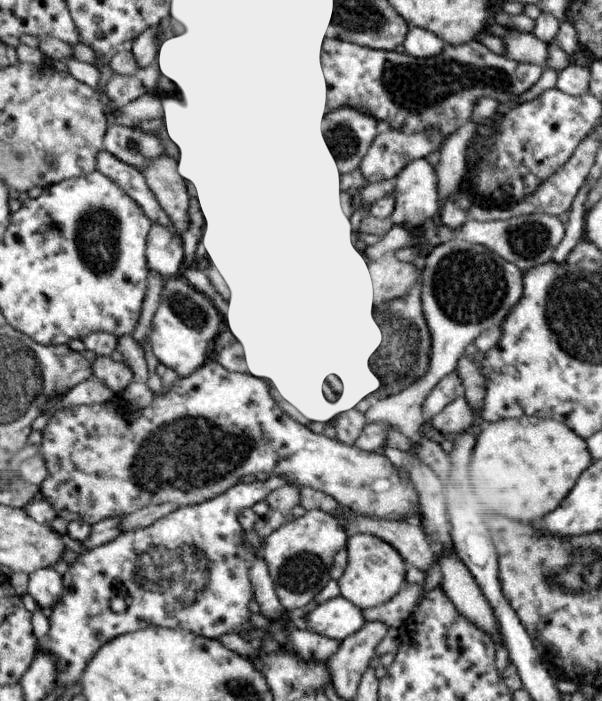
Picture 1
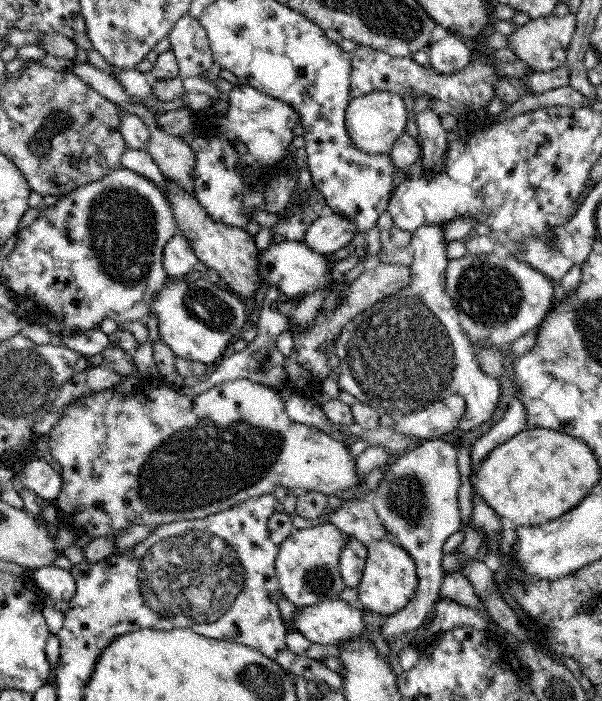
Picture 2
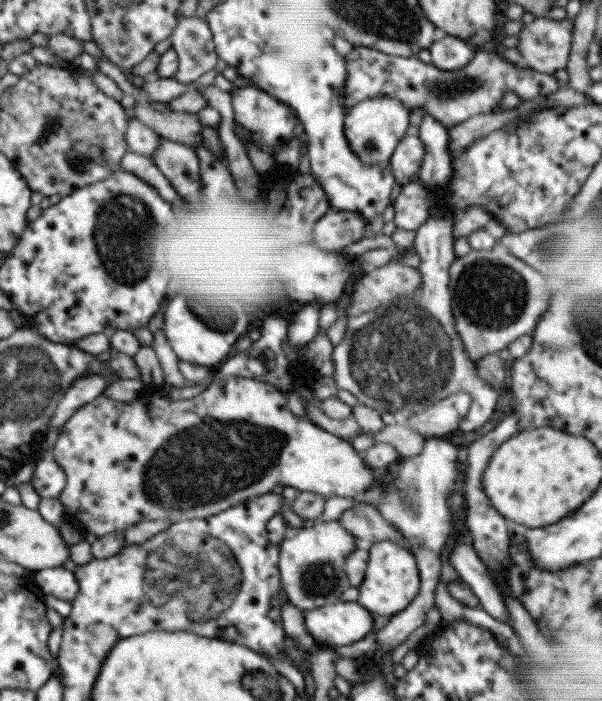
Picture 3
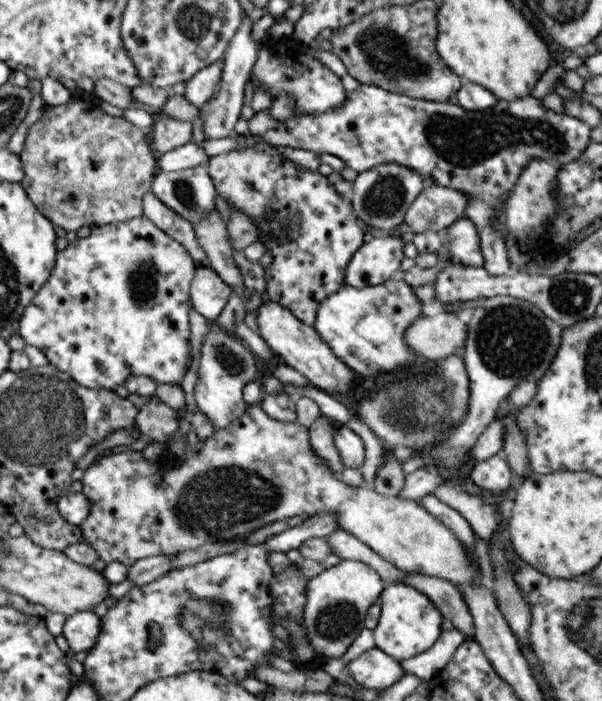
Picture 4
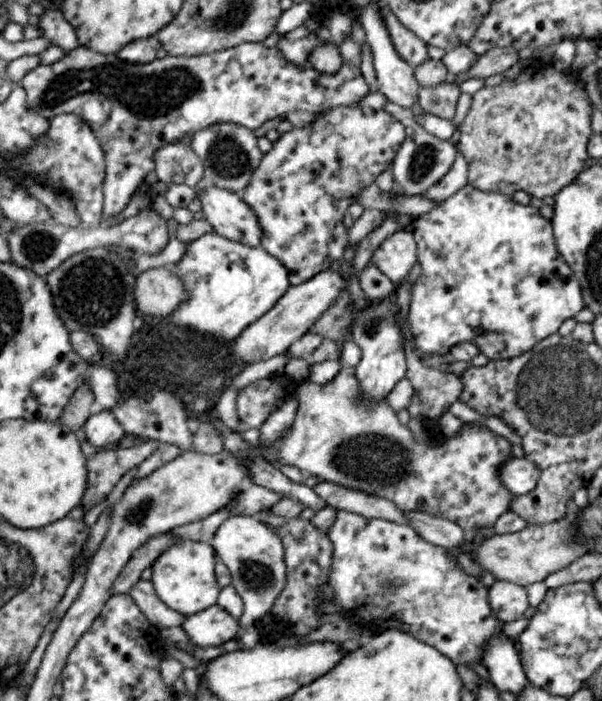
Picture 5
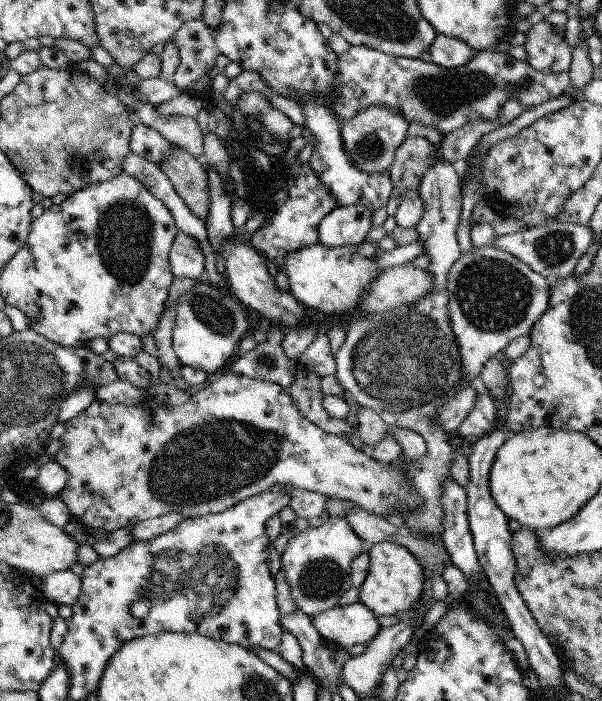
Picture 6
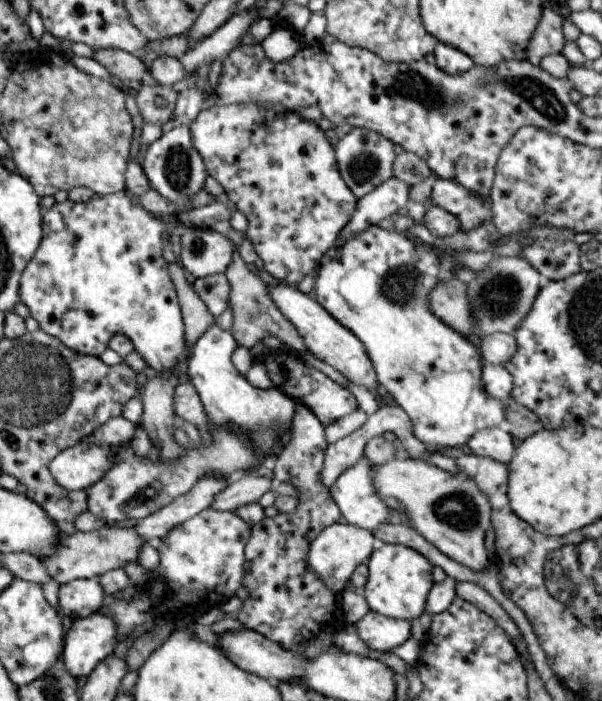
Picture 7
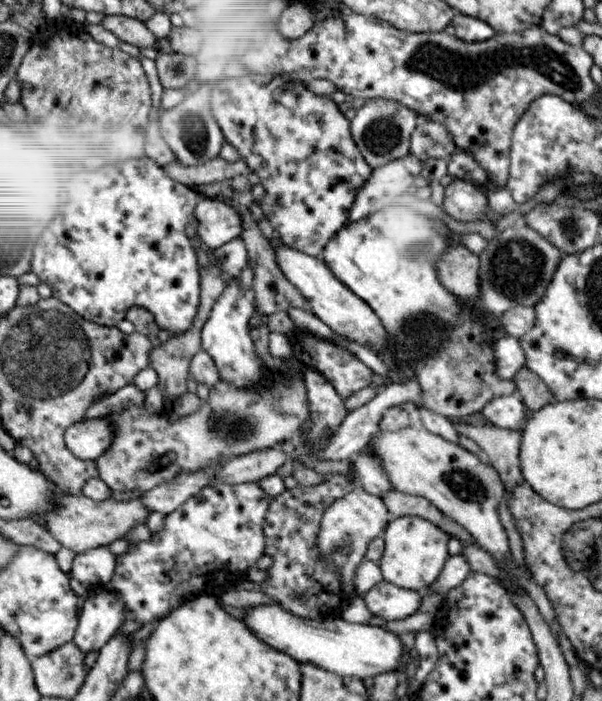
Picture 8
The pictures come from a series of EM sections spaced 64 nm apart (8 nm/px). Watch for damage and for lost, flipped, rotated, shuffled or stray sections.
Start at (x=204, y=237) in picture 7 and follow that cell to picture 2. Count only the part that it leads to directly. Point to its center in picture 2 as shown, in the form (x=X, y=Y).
(x=179, y=257)

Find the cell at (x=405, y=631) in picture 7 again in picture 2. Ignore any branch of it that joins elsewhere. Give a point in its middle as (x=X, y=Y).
(x=334, y=622)

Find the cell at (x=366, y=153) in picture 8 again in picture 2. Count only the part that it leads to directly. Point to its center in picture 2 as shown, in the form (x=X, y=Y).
(x=375, y=122)

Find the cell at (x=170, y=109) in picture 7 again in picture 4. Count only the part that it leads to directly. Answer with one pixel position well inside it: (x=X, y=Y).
(x=169, y=134)

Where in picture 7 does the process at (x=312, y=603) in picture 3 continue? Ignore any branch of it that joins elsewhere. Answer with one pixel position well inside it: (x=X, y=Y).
(x=337, y=551)

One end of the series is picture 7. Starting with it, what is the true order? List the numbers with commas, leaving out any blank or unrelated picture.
7, 8, 5, 4, 1, 6, 3, 2

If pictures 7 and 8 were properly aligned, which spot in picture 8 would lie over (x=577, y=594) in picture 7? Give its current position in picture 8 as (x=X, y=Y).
(x=593, y=567)

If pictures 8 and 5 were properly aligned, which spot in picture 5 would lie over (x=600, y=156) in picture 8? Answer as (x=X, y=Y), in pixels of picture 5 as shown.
(x=10, y=177)

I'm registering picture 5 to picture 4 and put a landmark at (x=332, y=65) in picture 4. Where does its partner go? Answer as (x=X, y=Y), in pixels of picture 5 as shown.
(x=285, y=23)

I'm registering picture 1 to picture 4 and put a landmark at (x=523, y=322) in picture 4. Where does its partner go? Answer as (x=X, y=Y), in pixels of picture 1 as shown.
(x=481, y=268)

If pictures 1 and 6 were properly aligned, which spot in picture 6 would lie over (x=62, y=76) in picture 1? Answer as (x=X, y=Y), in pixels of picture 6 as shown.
(x=90, y=80)

